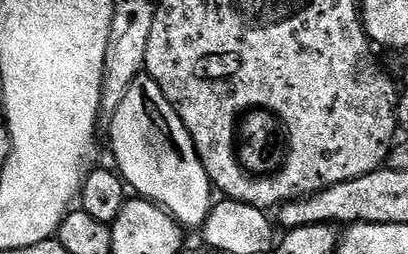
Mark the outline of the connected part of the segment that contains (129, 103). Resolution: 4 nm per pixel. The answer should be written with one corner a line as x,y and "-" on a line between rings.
149,74
137,76
108,123
115,167
126,184
140,198
164,207
184,228
202,228
215,203
212,183
179,113

